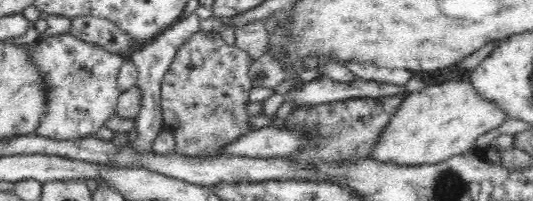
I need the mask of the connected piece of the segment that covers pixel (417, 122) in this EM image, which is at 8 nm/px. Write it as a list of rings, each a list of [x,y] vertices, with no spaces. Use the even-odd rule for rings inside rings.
[[[470,80],[428,85],[402,100],[398,112],[382,130],[382,136],[374,146],[370,158],[400,166],[444,162],[458,154],[470,152],[482,134],[502,126],[506,117],[502,108],[478,94]]]

